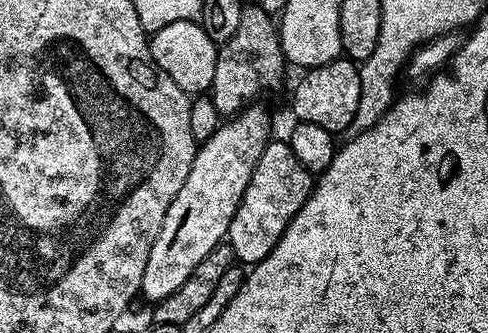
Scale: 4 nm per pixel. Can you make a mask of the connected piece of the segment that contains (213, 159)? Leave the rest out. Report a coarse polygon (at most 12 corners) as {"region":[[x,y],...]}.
{"region":[[260,104],[199,143],[140,294],[178,292],[225,241],[268,147]]}

